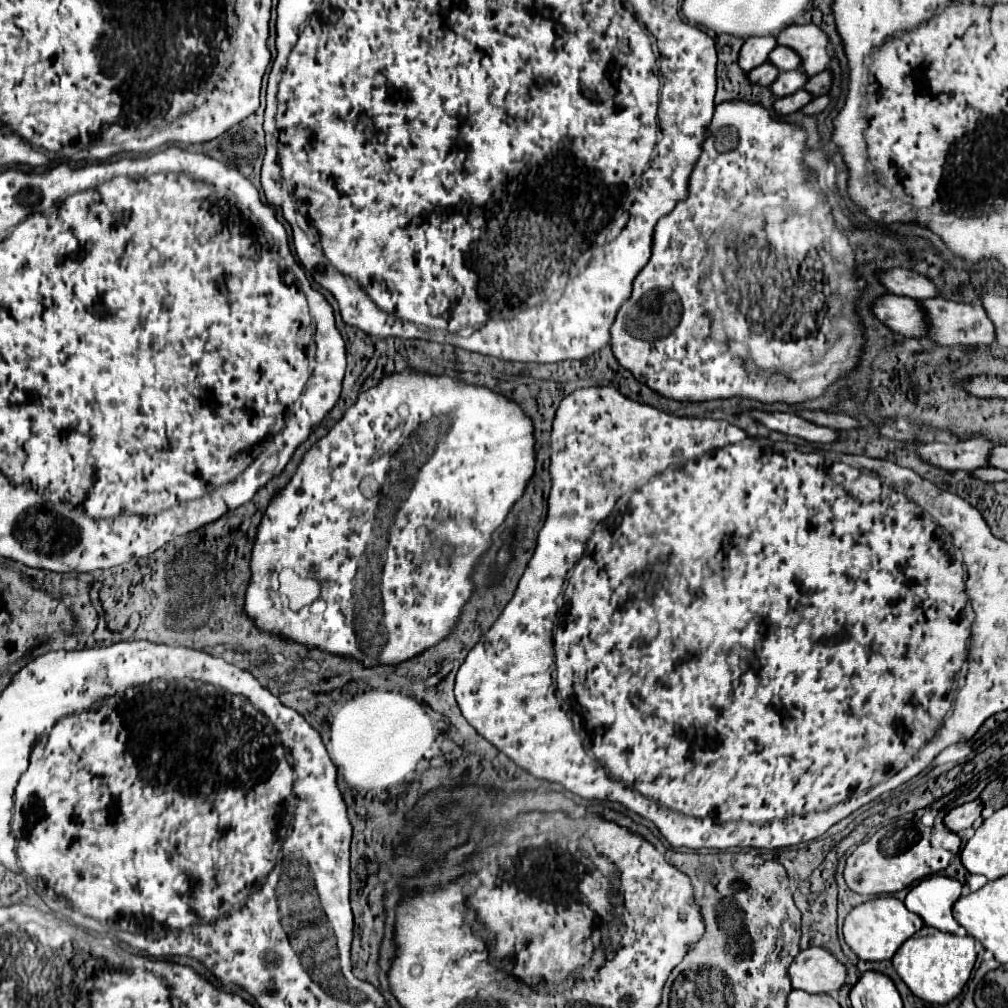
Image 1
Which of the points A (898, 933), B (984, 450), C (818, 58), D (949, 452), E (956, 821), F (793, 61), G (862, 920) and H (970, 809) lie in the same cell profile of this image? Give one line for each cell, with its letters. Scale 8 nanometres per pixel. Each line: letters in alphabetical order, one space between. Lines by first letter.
A G
B D
C
E H
F

